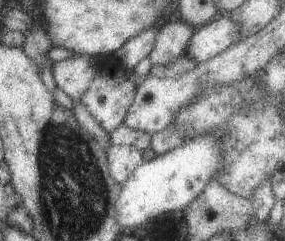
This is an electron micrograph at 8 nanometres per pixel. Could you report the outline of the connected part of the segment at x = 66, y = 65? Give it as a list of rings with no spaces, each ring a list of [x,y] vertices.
[[[80,57],[55,61],[52,64],[55,87],[67,95],[71,101],[79,101],[94,78],[94,68],[93,64]]]

